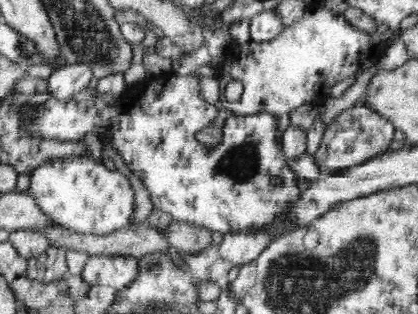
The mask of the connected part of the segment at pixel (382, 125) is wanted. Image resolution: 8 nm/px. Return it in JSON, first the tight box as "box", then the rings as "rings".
{"box":[313,104,396,174],"rings":[[[360,104],[342,113],[327,127],[320,148],[313,154],[315,163],[320,167],[322,174],[341,173],[387,152],[395,132],[396,129],[389,120]]]}

